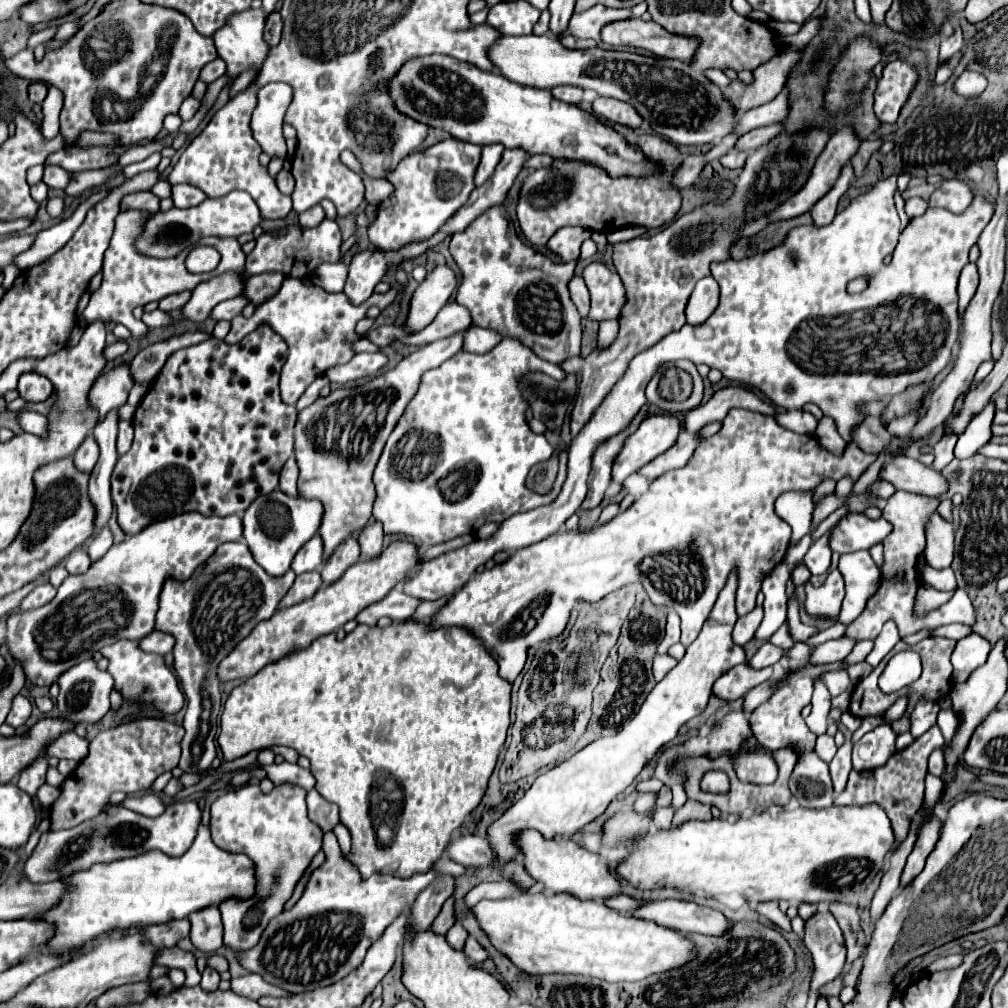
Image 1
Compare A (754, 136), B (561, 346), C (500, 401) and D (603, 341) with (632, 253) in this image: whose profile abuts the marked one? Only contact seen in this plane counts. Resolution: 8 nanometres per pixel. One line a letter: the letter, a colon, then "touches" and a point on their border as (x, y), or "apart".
A: touches (767, 141)
B: touches (568, 358)
C: touches (562, 368)
D: touches (612, 340)

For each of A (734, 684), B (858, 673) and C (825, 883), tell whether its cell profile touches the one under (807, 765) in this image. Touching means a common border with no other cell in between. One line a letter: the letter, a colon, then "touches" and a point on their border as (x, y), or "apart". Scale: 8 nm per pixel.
A: apart
B: apart
C: touches (817, 808)

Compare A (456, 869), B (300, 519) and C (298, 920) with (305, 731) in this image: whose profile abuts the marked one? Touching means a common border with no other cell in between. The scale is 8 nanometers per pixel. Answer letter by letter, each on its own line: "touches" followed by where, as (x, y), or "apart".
A: touches (436, 860)
B: apart
C: touches (379, 873)

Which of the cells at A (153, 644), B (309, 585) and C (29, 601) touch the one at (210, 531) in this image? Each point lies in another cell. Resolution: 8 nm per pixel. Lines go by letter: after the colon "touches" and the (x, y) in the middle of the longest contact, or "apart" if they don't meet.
A: touches (147, 635)
B: apart
C: touches (40, 606)

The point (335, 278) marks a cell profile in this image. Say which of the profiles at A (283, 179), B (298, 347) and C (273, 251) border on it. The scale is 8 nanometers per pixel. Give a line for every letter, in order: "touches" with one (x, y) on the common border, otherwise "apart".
A: apart
B: touches (325, 290)
C: touches (330, 261)

